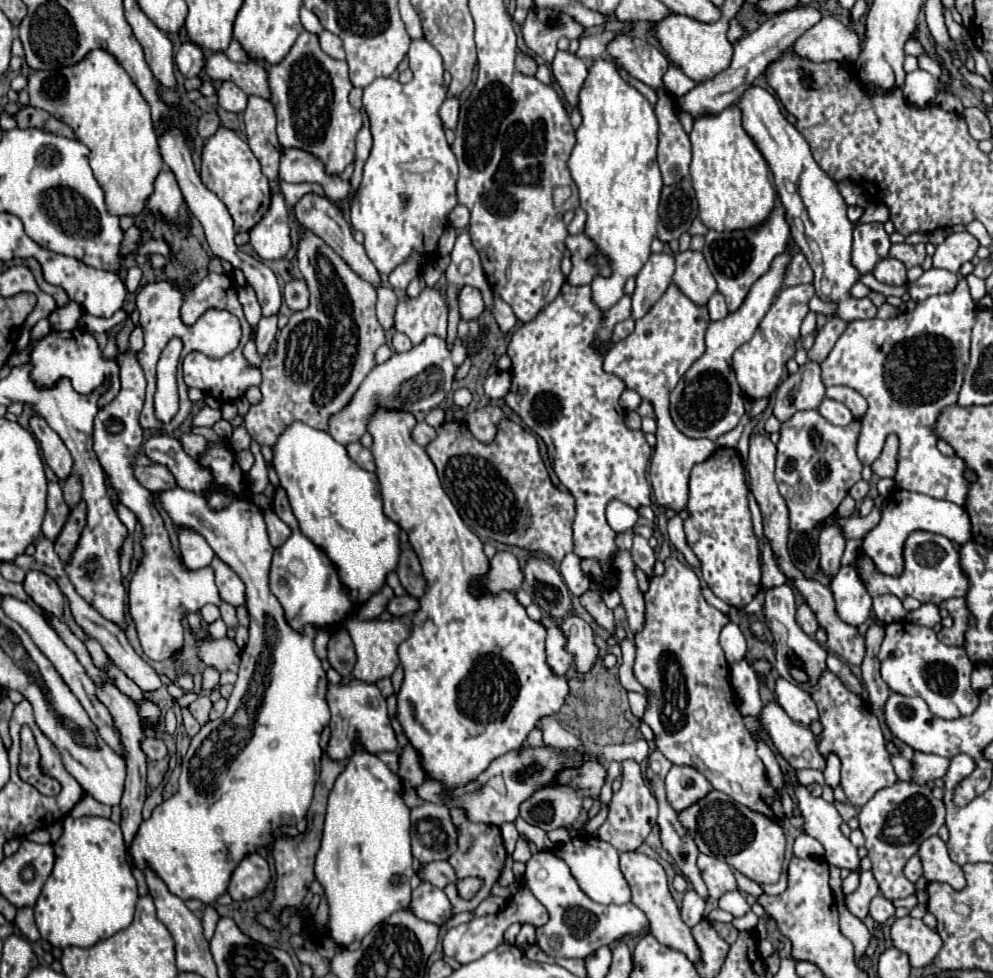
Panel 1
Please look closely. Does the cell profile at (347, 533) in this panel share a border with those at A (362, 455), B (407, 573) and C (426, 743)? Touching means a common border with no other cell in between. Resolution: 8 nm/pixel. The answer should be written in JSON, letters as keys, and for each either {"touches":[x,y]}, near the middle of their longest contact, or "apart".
{"A":{"touches":[355,461]},"B":{"touches":[398,558]},"C":{"touches":[382,503]}}

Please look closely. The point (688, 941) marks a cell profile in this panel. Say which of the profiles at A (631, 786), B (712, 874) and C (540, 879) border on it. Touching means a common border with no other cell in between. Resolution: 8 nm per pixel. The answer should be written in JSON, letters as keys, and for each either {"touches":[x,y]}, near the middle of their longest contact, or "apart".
{"A":{"touches":[628,850]},"B":"apart","C":{"touches":[642,911]}}

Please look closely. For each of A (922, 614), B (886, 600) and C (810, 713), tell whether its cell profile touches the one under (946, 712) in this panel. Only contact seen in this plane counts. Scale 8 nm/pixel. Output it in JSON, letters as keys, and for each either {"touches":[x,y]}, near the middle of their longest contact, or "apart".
{"A":{"touches":[923,625]},"B":{"touches":[897,620]},"C":"apart"}

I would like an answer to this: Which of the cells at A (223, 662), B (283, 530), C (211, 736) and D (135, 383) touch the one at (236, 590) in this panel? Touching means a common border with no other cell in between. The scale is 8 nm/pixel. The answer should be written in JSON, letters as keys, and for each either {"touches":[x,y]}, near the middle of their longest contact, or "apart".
{"A":"apart","B":"apart","C":{"touches":[235,574]},"D":{"touches":[215,583]}}

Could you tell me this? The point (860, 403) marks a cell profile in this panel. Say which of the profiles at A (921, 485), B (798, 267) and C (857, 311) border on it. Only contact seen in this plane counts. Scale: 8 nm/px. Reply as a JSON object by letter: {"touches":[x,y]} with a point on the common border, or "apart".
{"A":{"touches":[857,392]},"B":"apart","C":"apart"}

